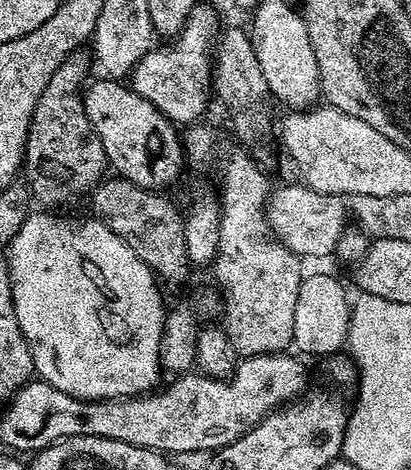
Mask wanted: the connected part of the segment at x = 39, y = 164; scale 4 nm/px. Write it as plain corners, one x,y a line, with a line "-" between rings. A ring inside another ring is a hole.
82,54
71,55
62,63
60,70
52,74
52,82
44,86
44,94
40,94
34,107
34,117
30,120
30,133
26,139
24,180
33,199
39,200
42,206
66,204
77,196
85,197
107,175
104,146
92,122
88,122
88,114
82,105
87,80
85,58

